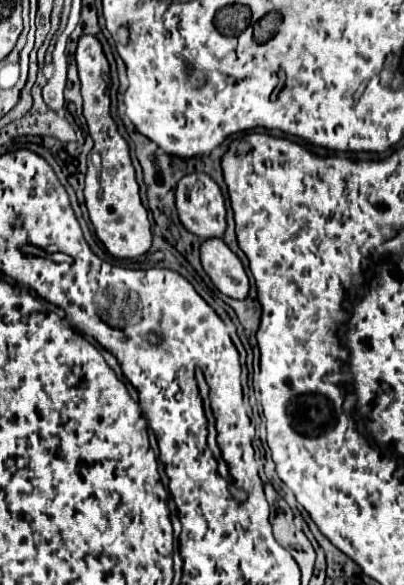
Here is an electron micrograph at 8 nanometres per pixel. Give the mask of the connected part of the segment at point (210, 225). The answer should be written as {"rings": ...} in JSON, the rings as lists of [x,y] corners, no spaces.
{"rings":[[[202,172],[196,174],[188,174],[178,182],[176,188],[176,208],[178,208],[178,216],[180,222],[184,224],[184,228],[192,234],[196,234],[200,240],[210,240],[210,238],[222,238],[226,232],[226,206],[224,206],[224,198],[222,192],[218,188],[218,184]]]}

